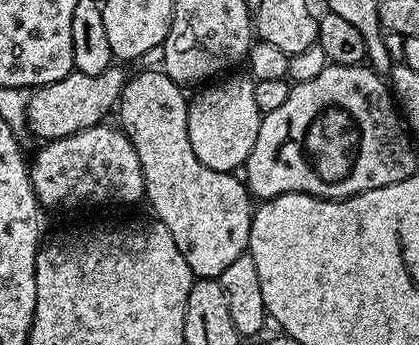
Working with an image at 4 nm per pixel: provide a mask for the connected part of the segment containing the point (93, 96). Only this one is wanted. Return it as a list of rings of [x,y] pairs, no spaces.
[[[118,67],[101,71],[101,75],[85,75],[72,71],[63,81],[49,83],[34,90],[27,101],[27,125],[40,137],[40,142],[56,141],[82,129],[102,125],[118,106],[119,96],[127,85],[129,73]]]

